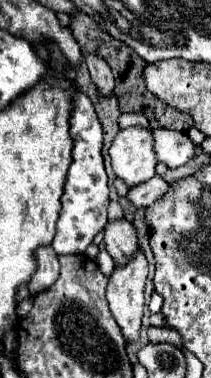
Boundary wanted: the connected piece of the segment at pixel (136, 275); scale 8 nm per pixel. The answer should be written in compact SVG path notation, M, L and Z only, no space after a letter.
M139 248L127 264L117 266L107 284L107 302L123 330L127 342L135 342L143 316L143 288L149 274L149 262Z

